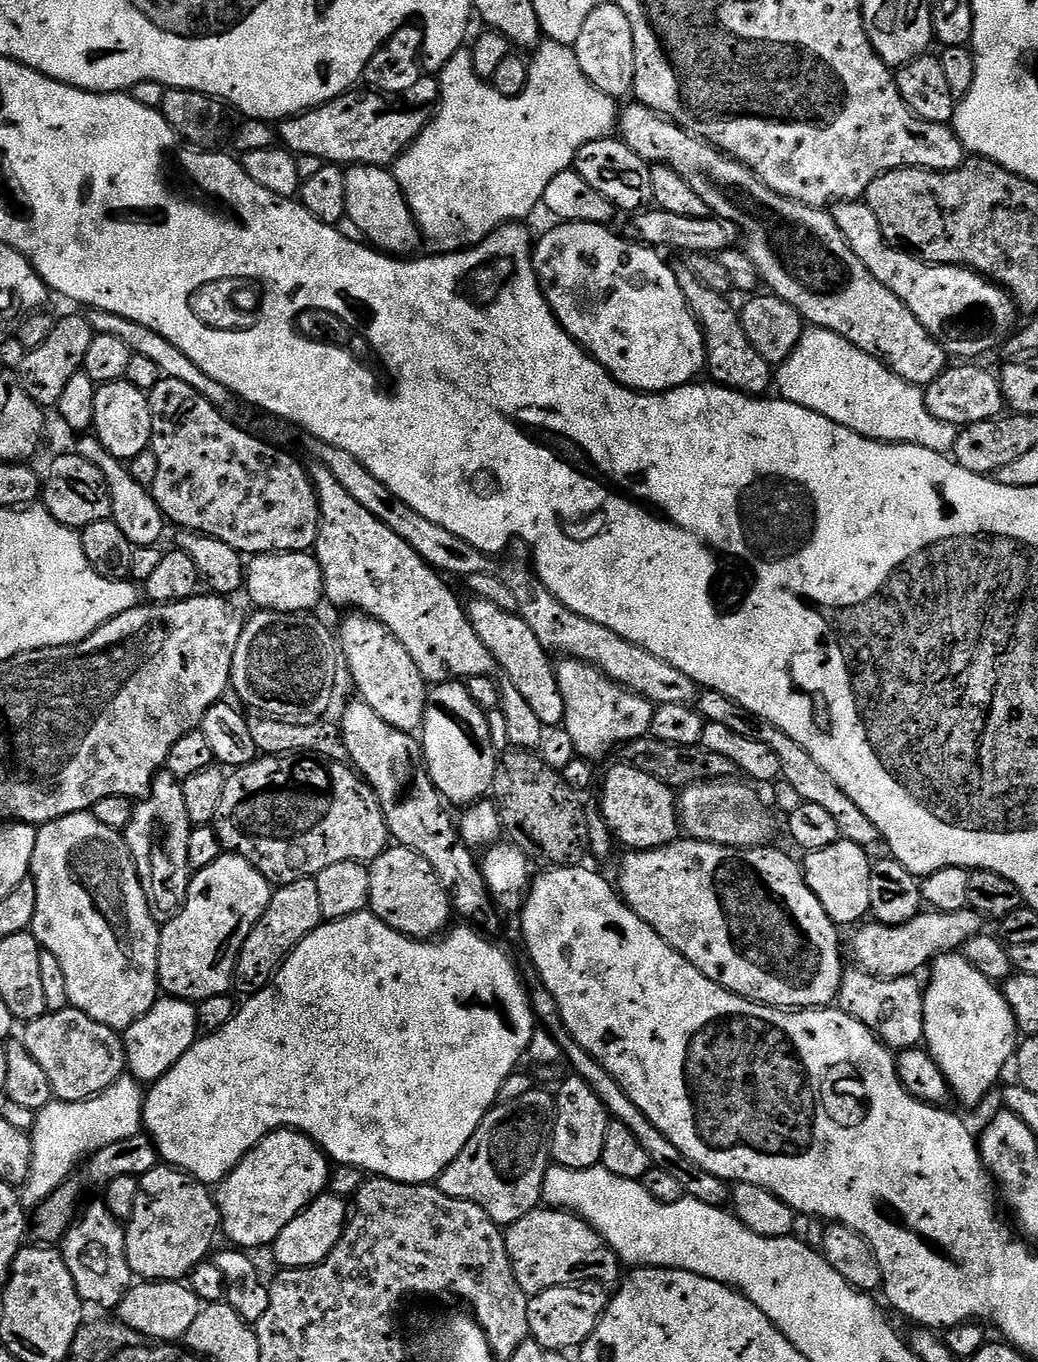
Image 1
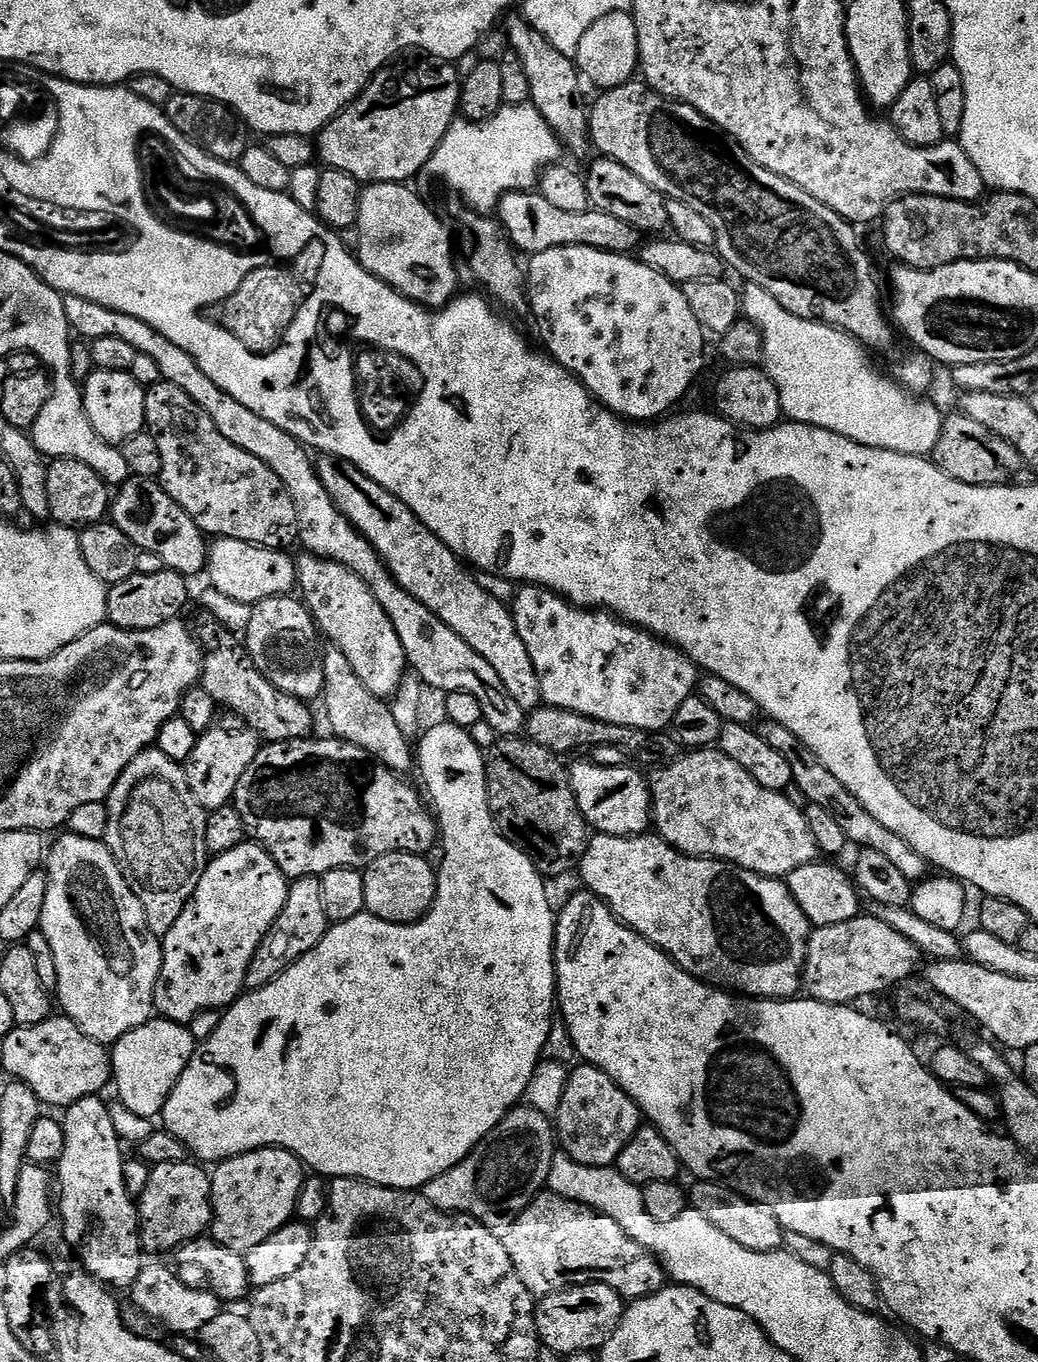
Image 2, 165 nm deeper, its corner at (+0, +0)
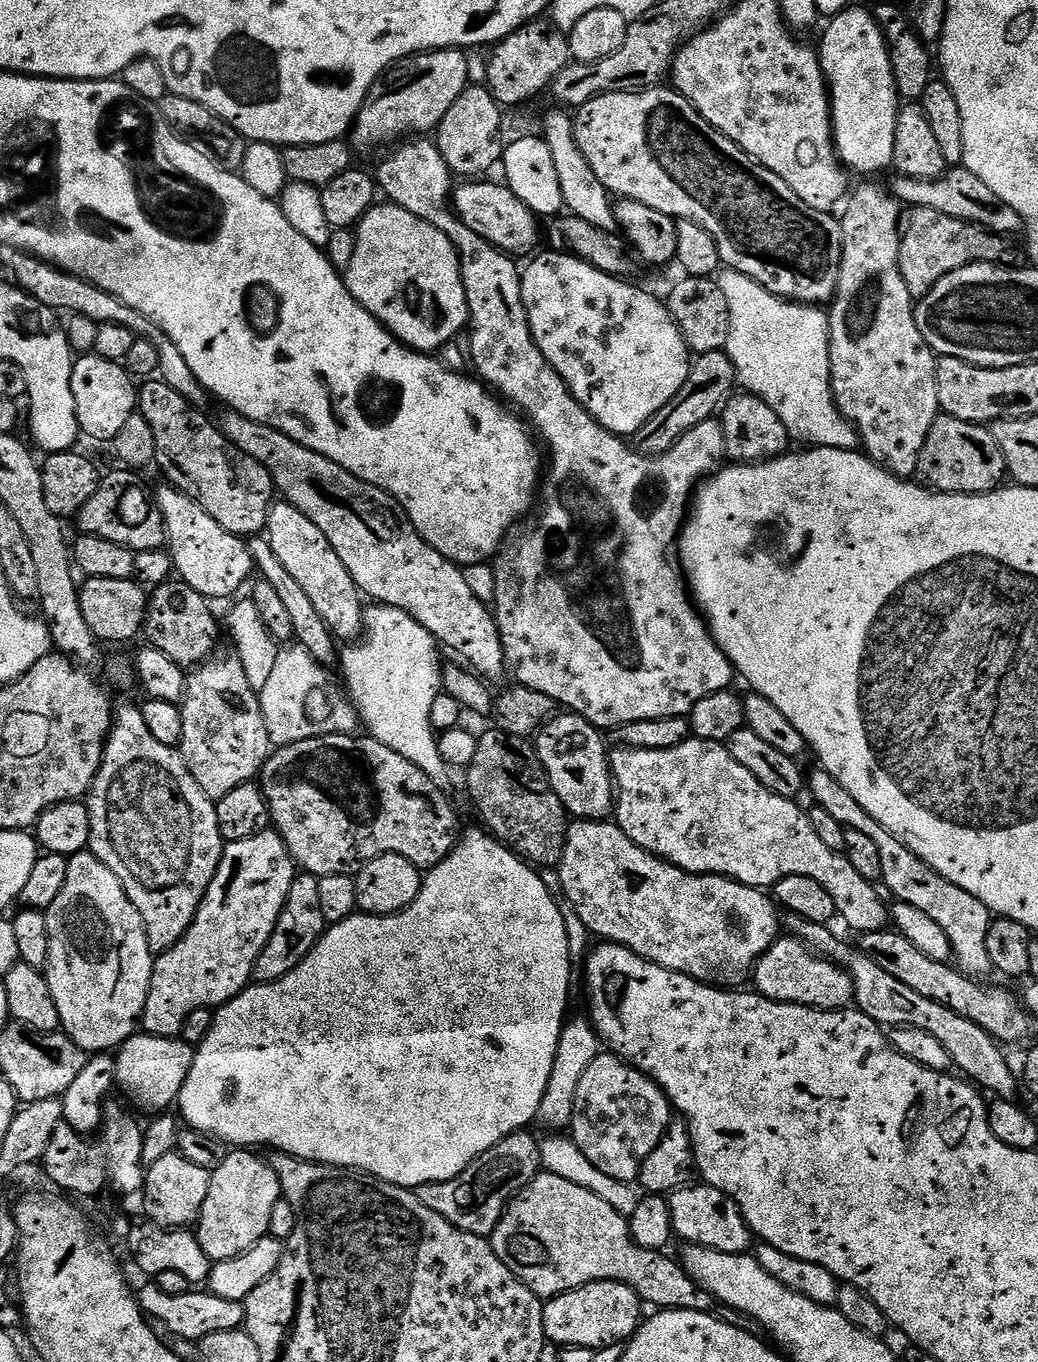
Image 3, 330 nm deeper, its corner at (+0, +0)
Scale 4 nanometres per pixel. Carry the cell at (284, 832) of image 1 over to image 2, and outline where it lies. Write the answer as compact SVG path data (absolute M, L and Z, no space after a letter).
M317 738L287 740L281 744L265 743L263 747L261 747L260 753L254 758L254 762L250 762L250 770L246 770L246 774L242 774L242 782L238 782L234 806L238 810L238 814L242 814L242 822L246 826L249 837L251 837L255 843L259 844L261 848L267 850L270 854L270 858L274 858L274 862L284 871L285 876L292 880L301 880L304 876L325 876L325 874L335 868L358 868L363 870L378 858L382 858L391 852L428 854L428 851L430 851L432 847L437 847L438 825L435 815L430 811L425 797L421 795L421 793L420 797L419 794L404 781L407 779L405 779L401 773L390 771L385 764L380 763L380 761L376 760L366 750L362 750L350 742L335 738L327 738L328 740L316 739Z

